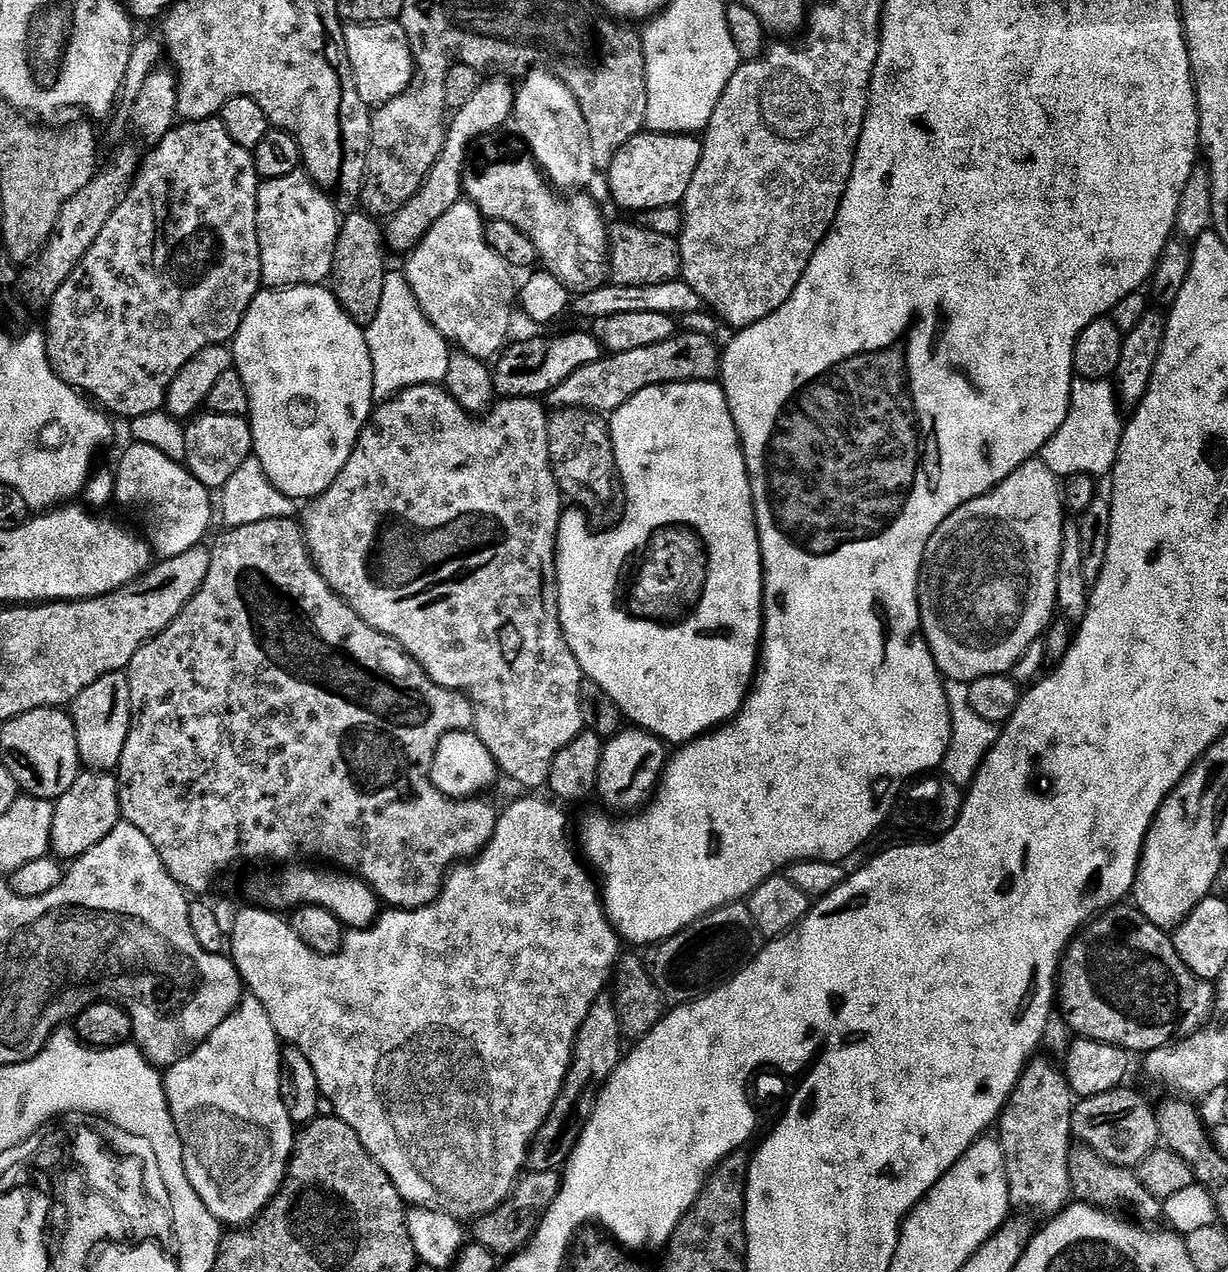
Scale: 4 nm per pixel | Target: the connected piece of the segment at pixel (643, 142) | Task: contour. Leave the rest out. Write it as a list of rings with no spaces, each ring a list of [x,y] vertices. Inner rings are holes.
[[[644,134],[633,136],[623,145],[624,153],[616,160],[612,172],[607,173],[608,184],[611,188],[611,199],[617,200],[624,208],[637,208],[638,211],[647,213],[653,209],[674,208],[683,205],[683,200],[689,199],[694,185],[698,180],[706,157],[706,148],[700,144],[692,134]]]

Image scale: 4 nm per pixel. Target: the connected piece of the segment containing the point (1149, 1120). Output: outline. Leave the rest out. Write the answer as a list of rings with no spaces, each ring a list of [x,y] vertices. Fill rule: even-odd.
[[[1125,1086],[1115,1088],[1112,1092],[1107,1092],[1101,1096],[1089,1096],[1081,1099],[1075,1105],[1075,1112],[1072,1116],[1075,1139],[1088,1148],[1094,1149],[1104,1160],[1111,1164],[1117,1164],[1120,1168],[1135,1169],[1144,1163],[1145,1158],[1155,1152],[1162,1144],[1162,1129],[1157,1109],[1152,1109],[1150,1105],[1143,1104],[1140,1096],[1136,1092],[1131,1092],[1131,1087]]]

